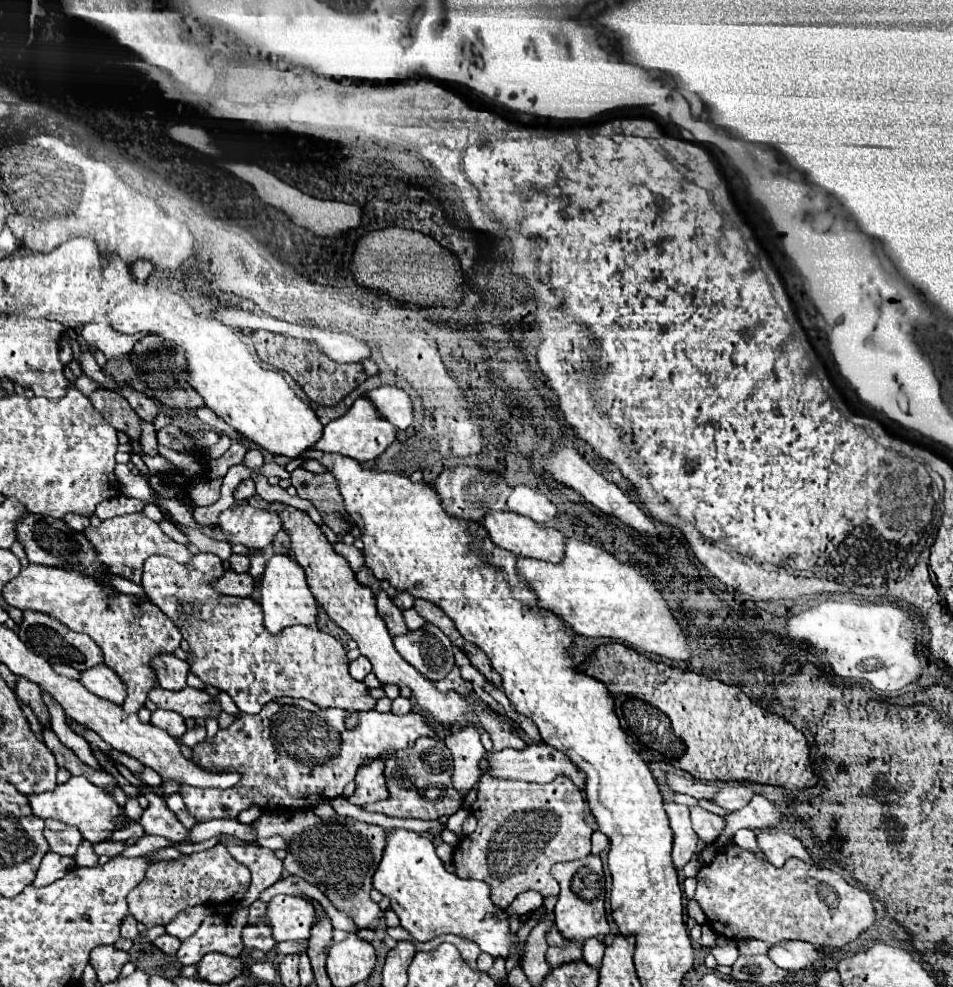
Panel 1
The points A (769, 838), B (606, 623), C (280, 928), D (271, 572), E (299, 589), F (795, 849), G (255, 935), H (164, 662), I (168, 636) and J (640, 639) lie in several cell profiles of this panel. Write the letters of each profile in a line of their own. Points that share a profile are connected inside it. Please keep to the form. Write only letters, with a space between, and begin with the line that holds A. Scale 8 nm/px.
A F
B J
C
D E
G
H
I

